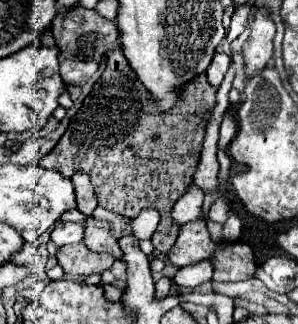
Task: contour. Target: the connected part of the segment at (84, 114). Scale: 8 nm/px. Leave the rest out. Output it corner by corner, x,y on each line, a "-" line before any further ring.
116,48
108,54
102,78
88,98
84,98
76,116
72,116
60,142
38,164
62,176
86,172
92,180
98,204
124,218
136,218
142,208
156,208
160,212
160,224
152,236
152,244
158,254
166,256
180,232
170,212
176,200
192,186
206,134
206,114
210,114
214,106
216,88
210,86
206,76
198,76
180,90
176,108
168,114
158,114
156,102
128,68
120,48

